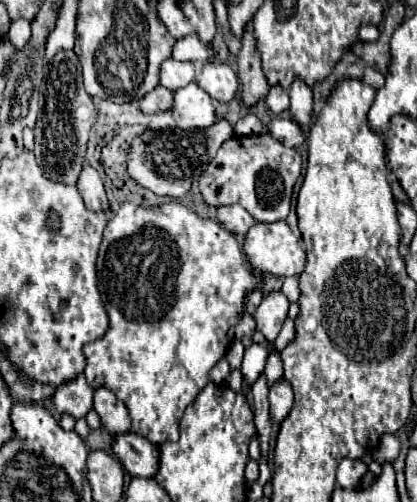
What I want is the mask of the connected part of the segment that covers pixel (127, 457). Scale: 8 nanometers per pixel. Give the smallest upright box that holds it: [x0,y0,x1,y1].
[113,433,159,477]

